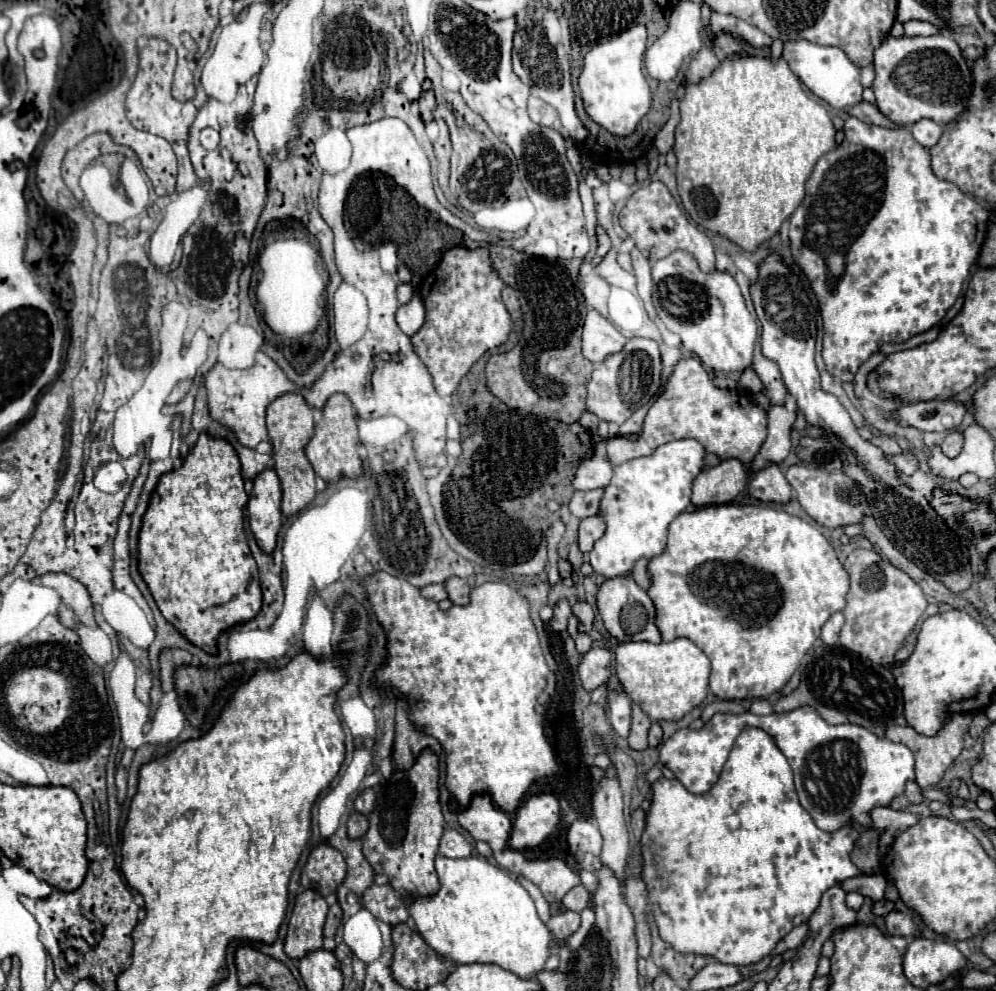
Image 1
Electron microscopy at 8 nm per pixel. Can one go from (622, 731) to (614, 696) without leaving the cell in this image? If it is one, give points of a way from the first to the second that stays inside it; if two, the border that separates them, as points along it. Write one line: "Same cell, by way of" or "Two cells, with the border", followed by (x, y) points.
Same cell, by way of (617, 725)

